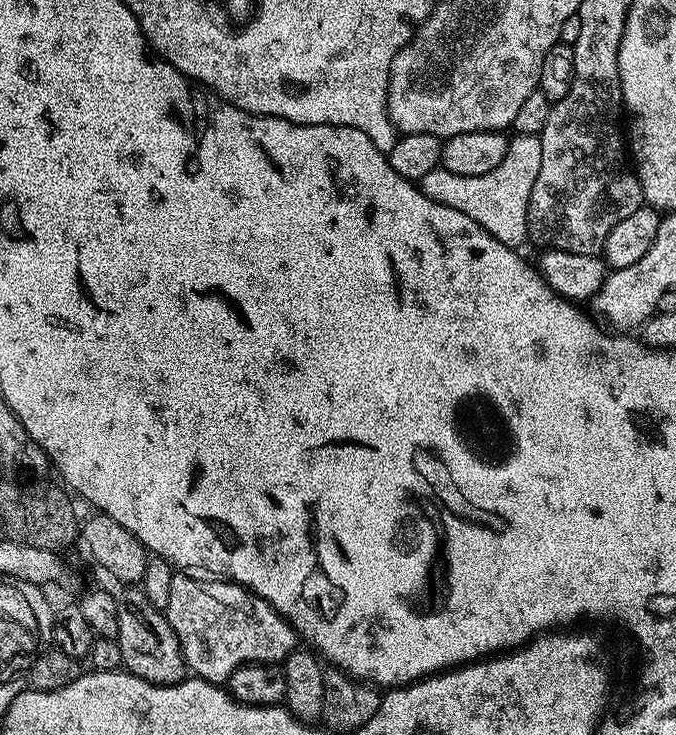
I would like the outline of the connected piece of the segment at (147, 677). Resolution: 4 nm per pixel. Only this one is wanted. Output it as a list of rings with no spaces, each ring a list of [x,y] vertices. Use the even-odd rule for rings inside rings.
[[[128,586],[123,591],[124,593],[116,596],[118,634],[115,638],[116,644],[122,650],[123,667],[151,684],[179,684],[181,680],[185,679],[186,665],[180,643],[170,626],[167,615],[161,609],[155,608],[139,587]]]

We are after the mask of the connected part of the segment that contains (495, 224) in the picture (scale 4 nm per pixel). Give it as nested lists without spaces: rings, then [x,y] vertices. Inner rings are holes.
[[[513,135],[508,142],[506,158],[490,174],[477,174],[475,178],[462,178],[462,174],[450,174],[445,168],[435,168],[426,174],[418,182],[418,187],[426,198],[438,202],[442,206],[450,206],[450,210],[459,210],[466,214],[466,218],[474,218],[482,230],[494,234],[498,242],[502,242],[507,248],[519,249],[523,240],[529,239],[528,235],[528,203],[530,202],[530,190],[534,190],[534,178],[538,178],[538,170],[542,167],[542,142],[539,136]]]

